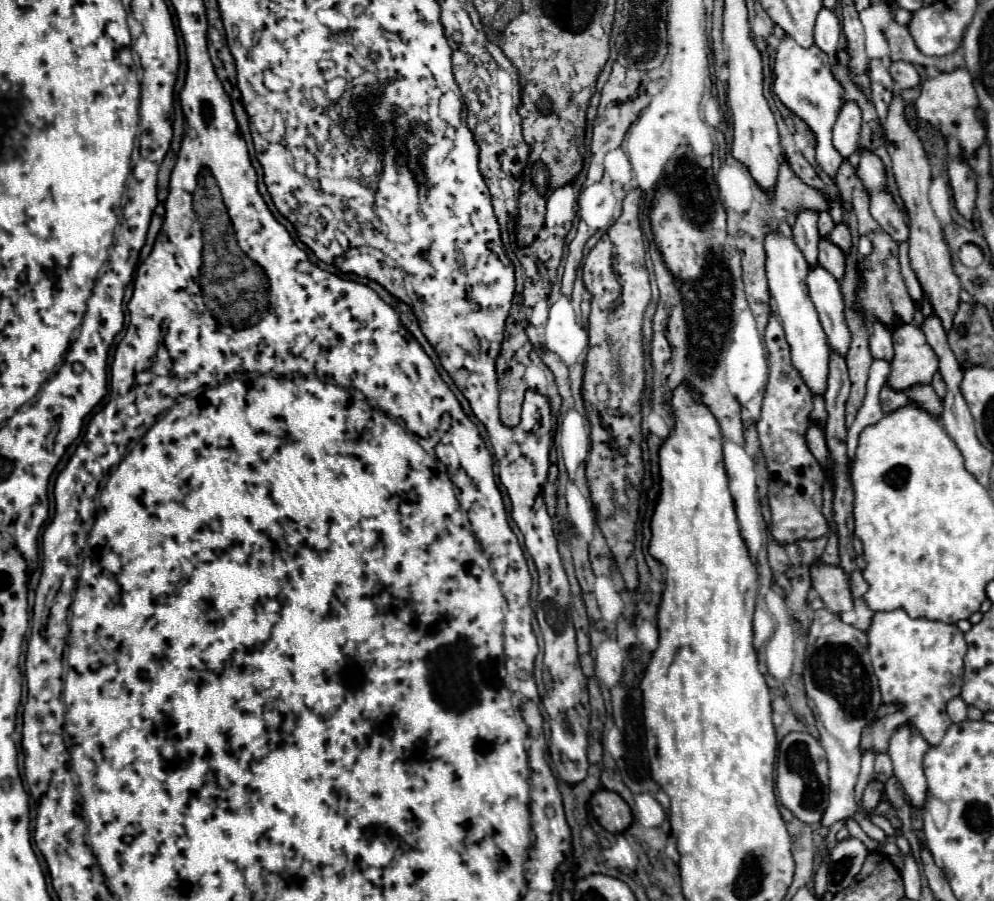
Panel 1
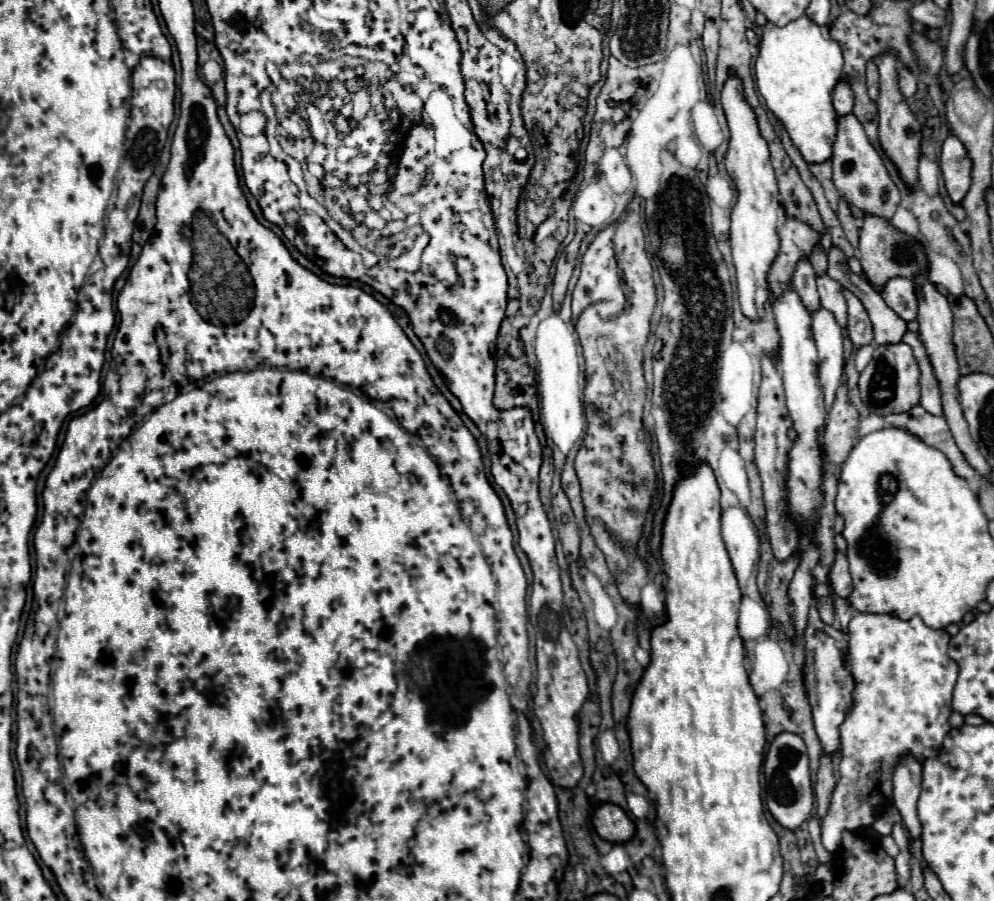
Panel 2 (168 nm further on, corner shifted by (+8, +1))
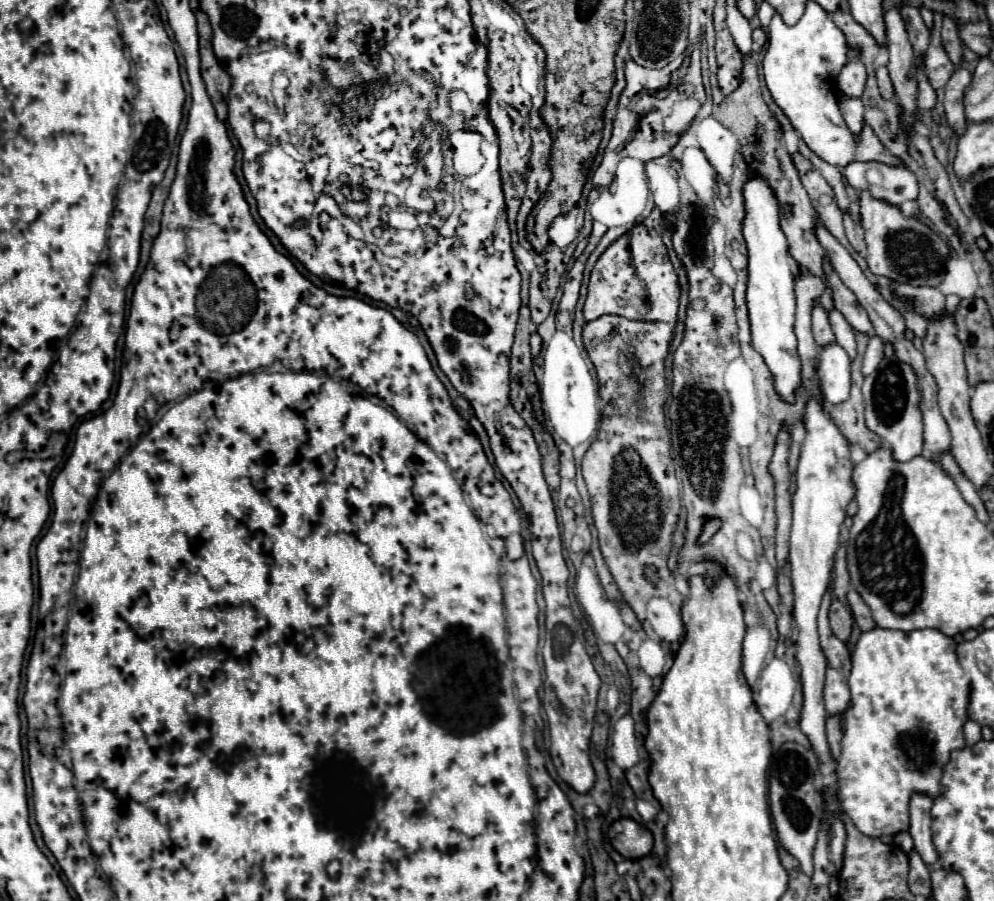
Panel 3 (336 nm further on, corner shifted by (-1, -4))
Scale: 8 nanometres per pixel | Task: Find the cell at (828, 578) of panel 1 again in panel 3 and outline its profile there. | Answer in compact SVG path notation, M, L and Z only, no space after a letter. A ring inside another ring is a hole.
M838 599L832 601L832 607L830 607L830 625L832 625L832 631L834 635L840 639L840 641L848 641L850 637L850 631L852 631L852 613L846 605L842 605Z

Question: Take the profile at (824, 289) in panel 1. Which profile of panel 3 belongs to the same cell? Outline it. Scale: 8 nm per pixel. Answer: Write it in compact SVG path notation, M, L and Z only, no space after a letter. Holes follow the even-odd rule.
M838 343L820 347L818 375L822 381L822 399L826 403L842 403L850 397L850 359Z

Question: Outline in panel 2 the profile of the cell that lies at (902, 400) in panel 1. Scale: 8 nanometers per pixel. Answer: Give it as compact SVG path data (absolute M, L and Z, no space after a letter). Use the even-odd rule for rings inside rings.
M913 406L907 412L899 412L899 414L887 414L883 416L883 422L887 426L897 426L897 428L905 428L909 432L913 432L915 436L919 436L921 440L925 440L927 444L935 446L937 450L941 450L953 464L955 474L963 476L963 478L973 478L977 472L965 462L961 450L957 448L953 434L949 430L949 424L943 416L933 416L929 414L923 406Z

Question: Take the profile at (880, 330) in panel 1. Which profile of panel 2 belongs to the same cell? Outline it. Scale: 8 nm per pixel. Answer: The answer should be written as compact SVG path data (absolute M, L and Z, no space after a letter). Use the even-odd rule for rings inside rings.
M845 290L845 300L847 300L847 306L849 306L847 328L849 328L851 342L855 344L855 348L871 344L873 342L873 326L871 326L867 310L863 308L861 300L849 290Z

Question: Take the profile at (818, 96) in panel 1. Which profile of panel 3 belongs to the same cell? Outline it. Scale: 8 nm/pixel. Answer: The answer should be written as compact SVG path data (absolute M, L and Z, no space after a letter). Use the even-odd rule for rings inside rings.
M816 1L806 3L802 19L792 27L786 25L778 13L772 17L768 25L764 77L776 105L788 115L794 129L800 131L804 143L818 157L836 167L846 167L854 161L878 161L890 167L904 167L904 163L882 145L870 125L864 125L856 139L846 127L838 111L838 101L834 99L832 83L847 62L848 45L844 34Z

